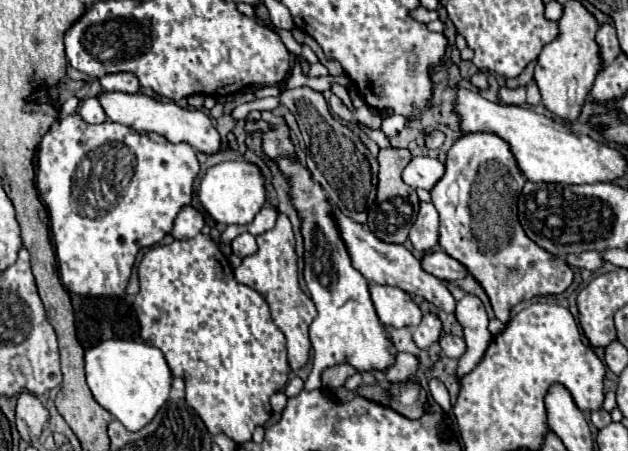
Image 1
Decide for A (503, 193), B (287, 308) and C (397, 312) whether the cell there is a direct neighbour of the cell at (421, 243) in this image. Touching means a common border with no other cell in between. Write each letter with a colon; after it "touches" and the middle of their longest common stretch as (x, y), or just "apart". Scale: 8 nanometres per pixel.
A: touches (438, 221)
B: apart
C: apart

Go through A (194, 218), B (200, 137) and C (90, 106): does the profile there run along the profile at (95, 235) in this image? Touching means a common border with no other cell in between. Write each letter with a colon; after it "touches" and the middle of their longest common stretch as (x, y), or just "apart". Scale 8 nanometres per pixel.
A: touches (176, 215)
B: touches (154, 134)
C: touches (88, 121)

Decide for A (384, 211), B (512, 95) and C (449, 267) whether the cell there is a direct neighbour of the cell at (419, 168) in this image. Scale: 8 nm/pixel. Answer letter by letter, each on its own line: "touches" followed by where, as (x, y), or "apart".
A: touches (403, 178)
B: apart
C: apart

